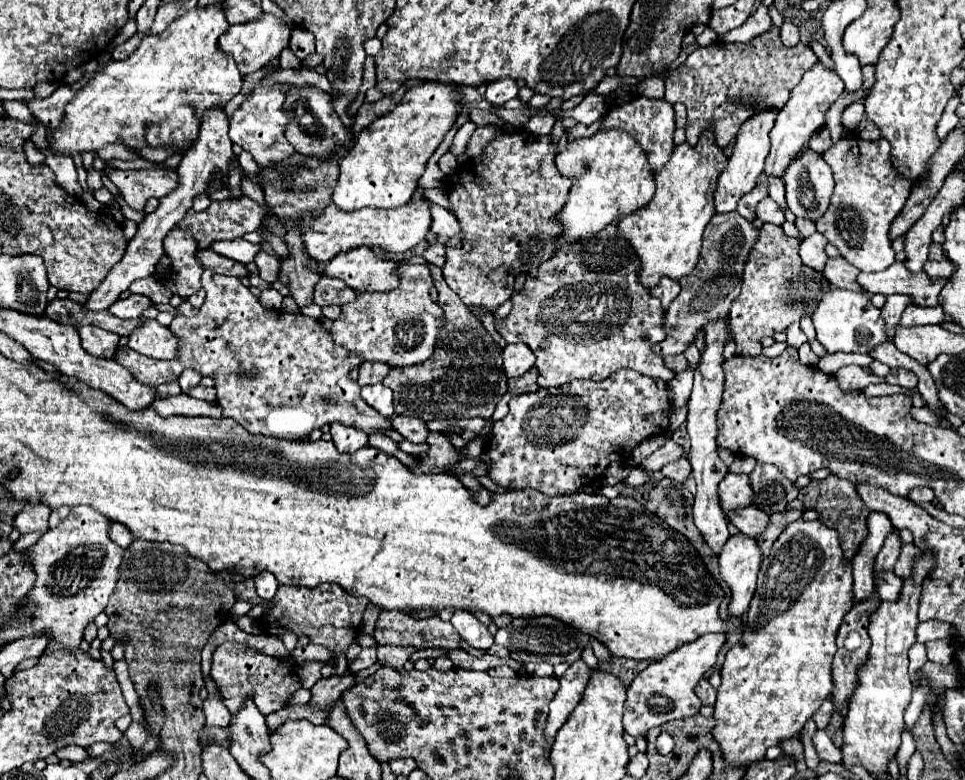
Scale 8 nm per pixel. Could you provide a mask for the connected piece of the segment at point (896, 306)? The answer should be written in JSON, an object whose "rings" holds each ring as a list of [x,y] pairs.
{"rings":[[[890,295],[882,307],[882,317],[886,321],[888,327],[888,337],[894,337],[894,325],[900,321],[902,311],[912,305],[912,297],[910,295]]]}

